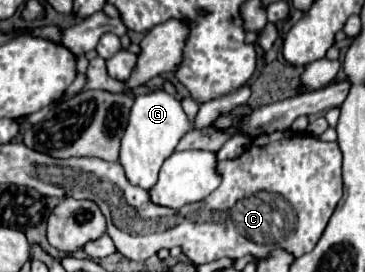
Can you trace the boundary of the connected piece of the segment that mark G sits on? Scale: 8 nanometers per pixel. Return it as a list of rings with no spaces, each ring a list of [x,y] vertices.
[[[147,89],[137,93],[133,107],[129,111],[127,129],[121,139],[121,155],[119,155],[119,163],[123,165],[127,179],[133,185],[151,189],[157,181],[157,173],[163,161],[175,151],[175,145],[189,129],[191,123],[185,111],[181,109],[181,103],[173,95],[169,95],[163,89]]]

